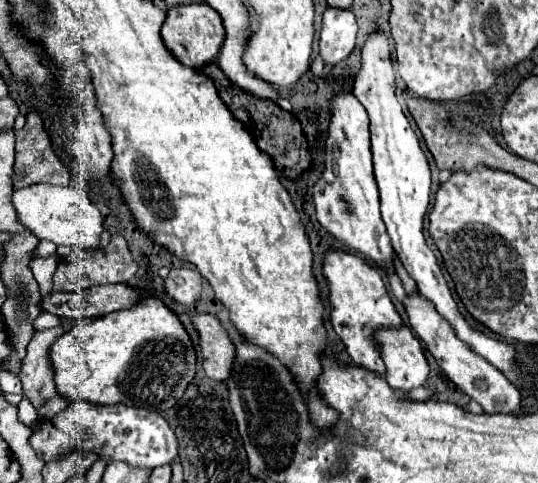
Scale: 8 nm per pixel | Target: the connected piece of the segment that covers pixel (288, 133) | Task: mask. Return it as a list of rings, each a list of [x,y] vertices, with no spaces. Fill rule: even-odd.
[[[208,63],[206,67],[200,69],[204,75],[208,75],[216,87],[218,87],[218,93],[220,93],[220,99],[228,105],[228,109],[232,111],[232,115],[244,123],[246,131],[254,135],[256,139],[256,145],[260,151],[264,151],[266,155],[270,155],[270,159],[274,161],[274,167],[278,169],[280,175],[286,175],[290,179],[296,179],[300,173],[304,173],[308,167],[310,167],[310,151],[308,151],[308,143],[306,143],[306,137],[302,133],[302,127],[298,123],[298,119],[280,109],[274,101],[268,101],[268,99],[260,99],[260,97],[254,97],[242,89],[238,89],[236,85],[232,85],[226,75],[220,71],[220,67],[216,63]]]

